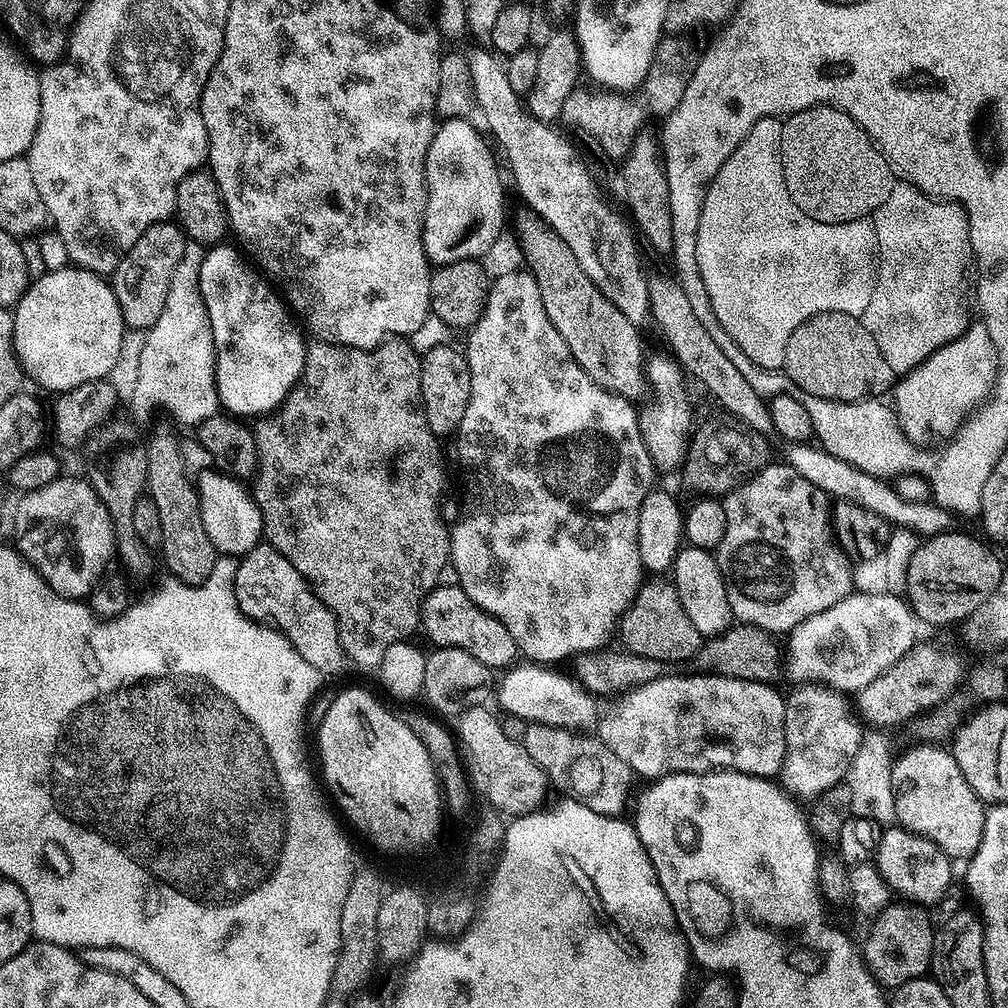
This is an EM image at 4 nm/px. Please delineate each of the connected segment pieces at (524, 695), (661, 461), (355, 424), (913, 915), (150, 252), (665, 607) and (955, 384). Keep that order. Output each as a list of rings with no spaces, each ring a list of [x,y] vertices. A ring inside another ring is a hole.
[[[535,662],[520,663],[509,667],[501,675],[505,675],[501,680],[499,677],[498,692],[500,688],[500,704],[504,707],[503,711],[509,716],[522,718],[528,721],[529,724],[545,724],[546,726],[558,726],[559,728],[571,728],[573,730],[583,729],[583,724],[592,716],[592,703],[594,703],[594,700],[590,693],[569,675],[562,676],[558,672],[552,672],[556,670],[551,667]]]
[[[671,355],[652,356],[646,360],[646,388],[652,397],[639,405],[638,417],[642,442],[652,459],[653,469],[674,473],[684,463],[689,437],[694,431],[692,404],[688,401],[688,388],[684,385],[686,373]]]
[[[404,338],[383,340],[376,348],[351,348],[341,344],[331,344],[325,340],[313,339],[304,350],[304,369],[298,382],[290,390],[288,397],[274,412],[257,419],[254,424],[256,449],[258,450],[257,473],[254,477],[256,505],[262,514],[263,539],[298,574],[308,580],[314,594],[334,614],[344,655],[360,668],[376,670],[387,647],[412,638],[420,628],[420,607],[424,598],[441,583],[440,575],[449,567],[452,541],[450,528],[444,525],[440,513],[440,499],[444,496],[444,460],[440,457],[441,441],[430,430],[424,413],[424,401],[420,398],[420,356],[411,343]]]
[[[892,902],[888,907],[883,908],[871,921],[868,928],[868,937],[862,944],[862,955],[864,964],[868,967],[868,973],[876,980],[881,989],[893,990],[902,986],[903,983],[910,982],[911,979],[923,977],[932,966],[932,947],[934,946],[934,923],[927,916],[923,907],[911,902]]]
[[[164,221],[150,226],[123,256],[122,262],[111,275],[110,283],[118,298],[127,329],[147,331],[157,322],[169,294],[170,278],[173,277],[173,270],[181,260],[186,244],[183,229],[173,221]]]
[[[652,578],[652,581],[650,580],[641,583],[634,602],[626,609],[623,618],[620,619],[618,640],[620,636],[621,642],[624,643],[621,645],[627,651],[638,654],[642,658],[658,658],[658,662],[675,665],[679,665],[680,660],[691,661],[696,653],[700,651],[702,637],[698,634],[698,630],[694,630],[694,622],[690,622],[686,610],[682,610],[682,602],[678,598],[676,587],[664,578]]]
[[[972,322],[968,329],[949,344],[934,350],[920,365],[895,381],[898,404],[905,426],[912,436],[931,431],[938,438],[949,437],[962,424],[966,415],[986,400],[995,375],[996,362],[986,326]]]

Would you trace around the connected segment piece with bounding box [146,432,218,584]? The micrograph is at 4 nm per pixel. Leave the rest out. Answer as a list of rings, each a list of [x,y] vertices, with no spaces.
[[[160,432],[146,441],[146,447],[146,494],[152,499],[154,506],[158,506],[158,518],[162,522],[163,567],[165,564],[172,571],[169,573],[184,584],[205,584],[214,570],[218,553],[202,526],[200,496],[196,493],[193,477],[188,476],[186,466],[182,466],[180,440],[168,432]]]

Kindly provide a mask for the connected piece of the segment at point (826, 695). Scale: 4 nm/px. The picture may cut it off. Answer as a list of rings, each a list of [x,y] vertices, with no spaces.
[[[801,685],[792,691],[785,699],[786,752],[778,780],[788,796],[811,802],[847,777],[850,762],[858,754],[862,726],[857,719],[851,720],[854,712],[844,701],[845,693],[823,685]]]

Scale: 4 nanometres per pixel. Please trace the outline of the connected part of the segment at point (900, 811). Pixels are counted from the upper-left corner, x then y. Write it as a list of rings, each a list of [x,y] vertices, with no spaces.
[[[936,742],[917,745],[901,756],[899,753],[892,762],[896,824],[934,842],[953,861],[967,861],[982,842],[986,805],[970,790],[970,782],[962,778],[962,770],[947,747]]]

